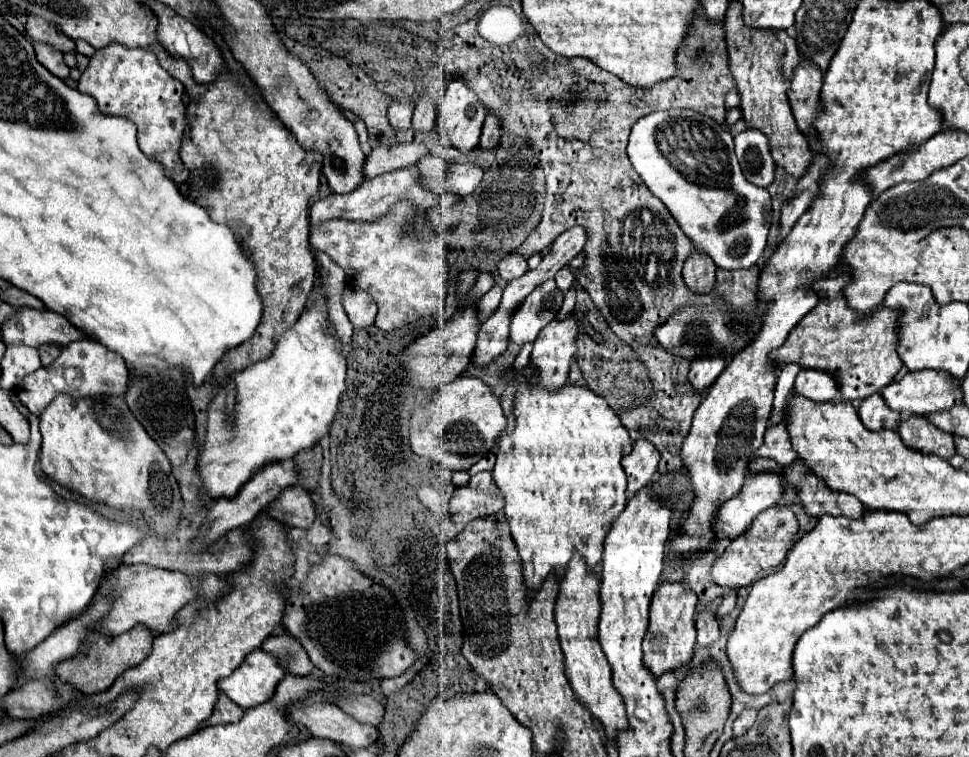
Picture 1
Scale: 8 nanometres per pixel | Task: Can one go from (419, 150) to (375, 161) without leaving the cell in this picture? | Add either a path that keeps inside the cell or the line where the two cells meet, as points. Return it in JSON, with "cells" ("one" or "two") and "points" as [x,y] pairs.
{"cells":"one","points":[[397,161]]}

